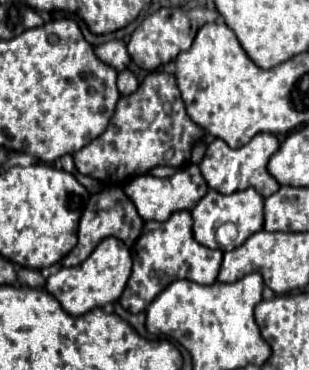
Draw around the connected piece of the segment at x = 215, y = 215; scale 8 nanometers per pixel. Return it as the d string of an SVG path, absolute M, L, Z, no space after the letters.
M246 188L246 190L240 190L240 192L234 192L234 194L220 194L216 190L208 190L208 194L196 204L196 208L192 210L192 218L194 218L194 238L202 244L202 246L208 246L208 248L216 248L216 228L224 222L234 222L238 226L238 238L236 238L236 246L240 246L246 238L250 238L254 232L262 230L264 226L264 212L262 212L262 206L264 206L264 198L252 190L252 188Z

